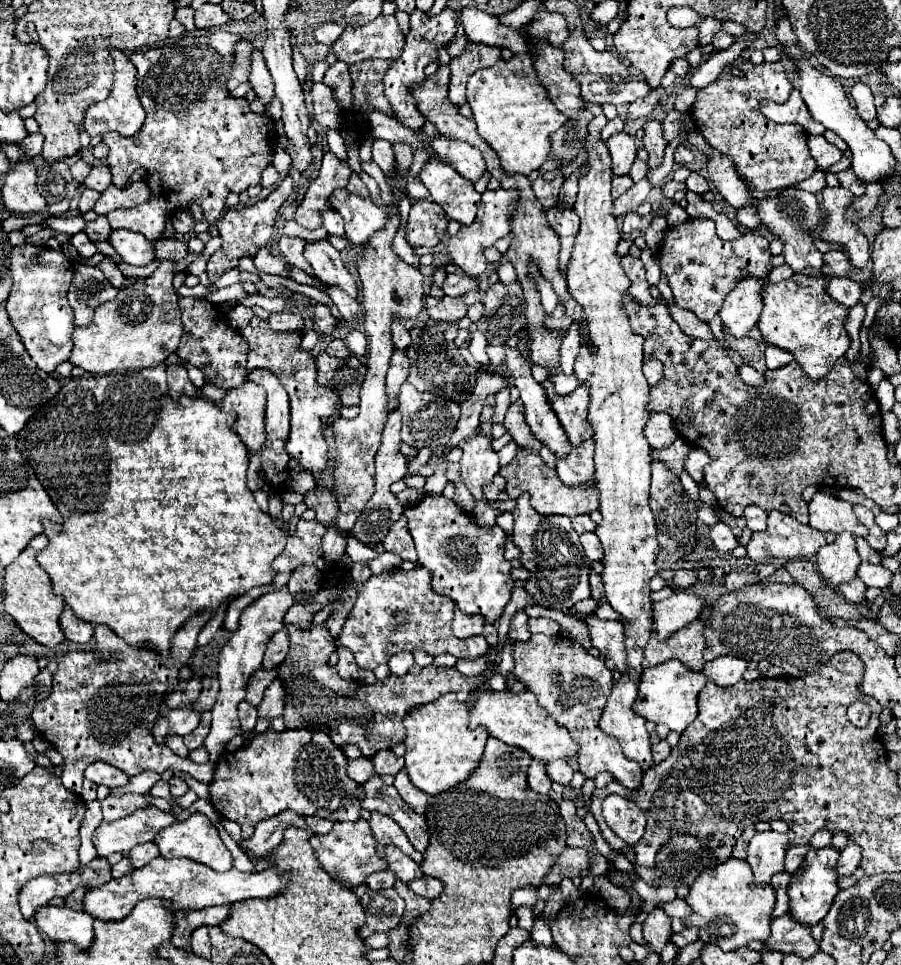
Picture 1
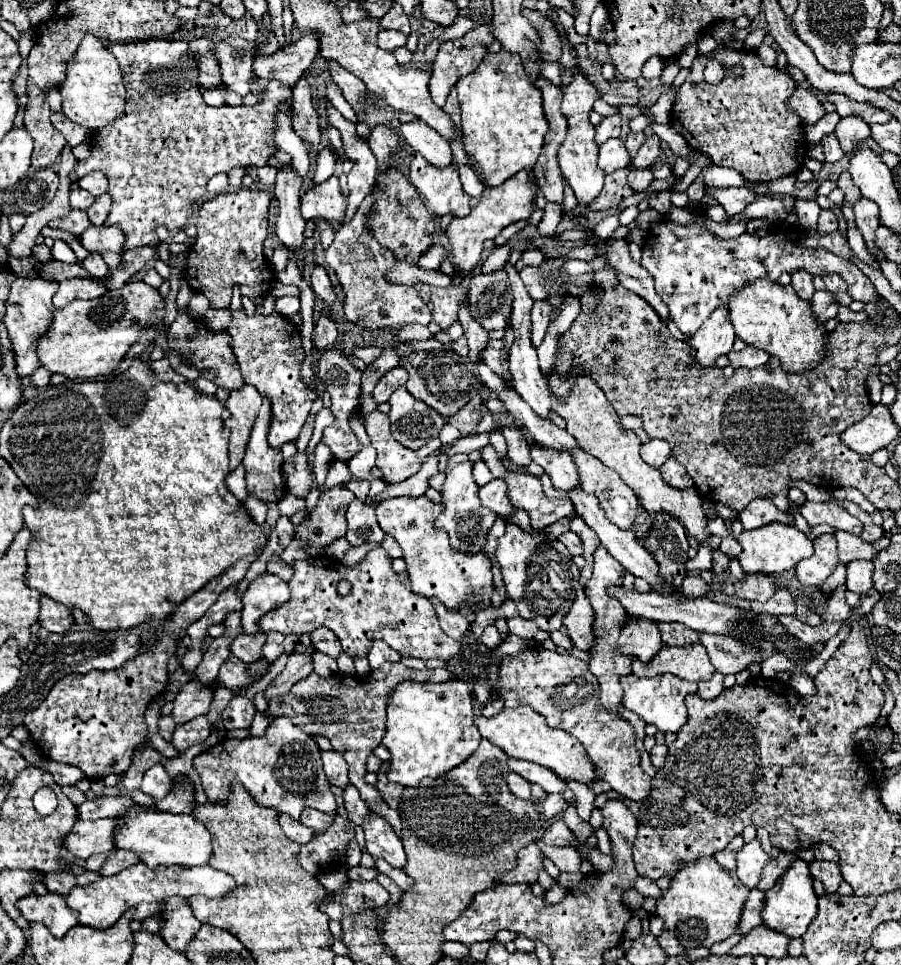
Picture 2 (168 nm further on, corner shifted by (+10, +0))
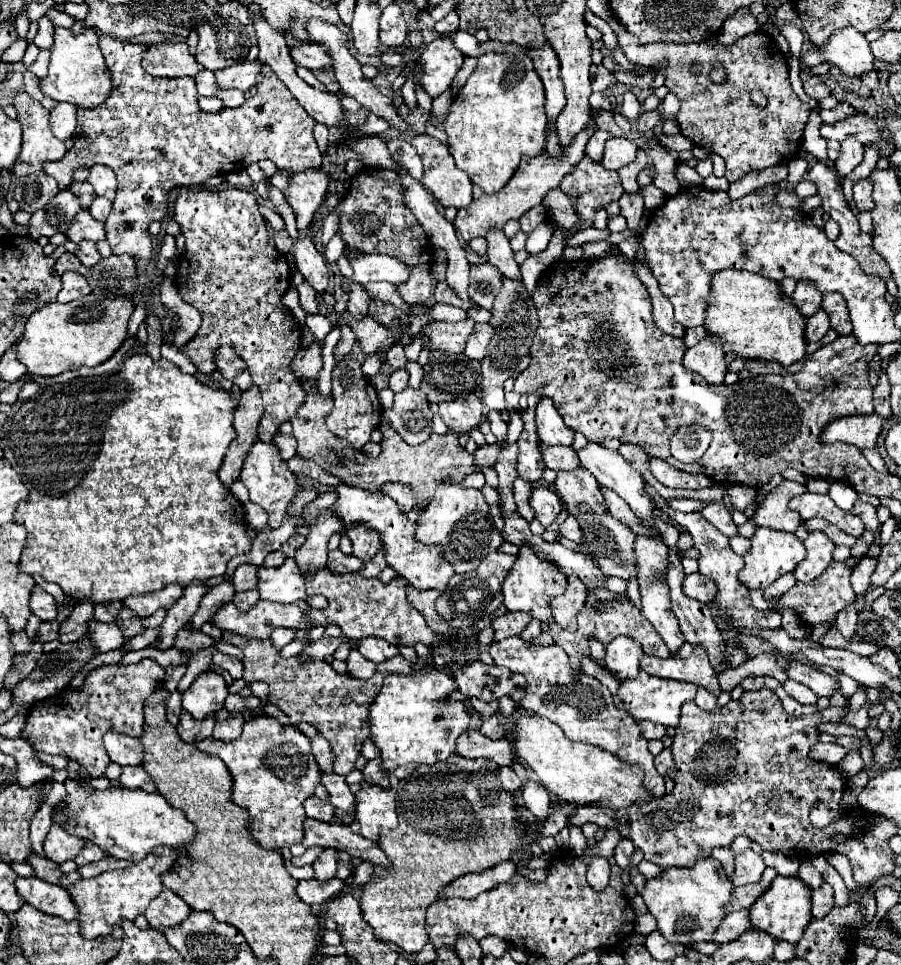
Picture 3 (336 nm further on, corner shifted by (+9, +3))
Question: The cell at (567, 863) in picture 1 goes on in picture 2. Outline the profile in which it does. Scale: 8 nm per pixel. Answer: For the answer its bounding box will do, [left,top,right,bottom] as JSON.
[500,843,546,883]

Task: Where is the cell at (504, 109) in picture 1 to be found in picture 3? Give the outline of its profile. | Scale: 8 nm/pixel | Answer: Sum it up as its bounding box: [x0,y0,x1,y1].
[445,52,547,194]

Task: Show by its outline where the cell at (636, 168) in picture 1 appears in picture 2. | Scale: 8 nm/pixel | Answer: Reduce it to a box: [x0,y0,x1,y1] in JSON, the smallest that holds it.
[626,131,644,159]

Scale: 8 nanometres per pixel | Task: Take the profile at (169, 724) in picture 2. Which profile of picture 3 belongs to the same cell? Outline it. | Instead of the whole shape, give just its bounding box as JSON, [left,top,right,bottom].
[167,690,183,726]

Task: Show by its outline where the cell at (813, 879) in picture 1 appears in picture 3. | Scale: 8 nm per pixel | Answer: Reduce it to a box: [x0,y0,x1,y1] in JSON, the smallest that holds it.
[749,876,811,944]

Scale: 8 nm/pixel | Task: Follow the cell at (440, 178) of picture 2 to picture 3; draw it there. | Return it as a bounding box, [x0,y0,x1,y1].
[411,134,471,208]

